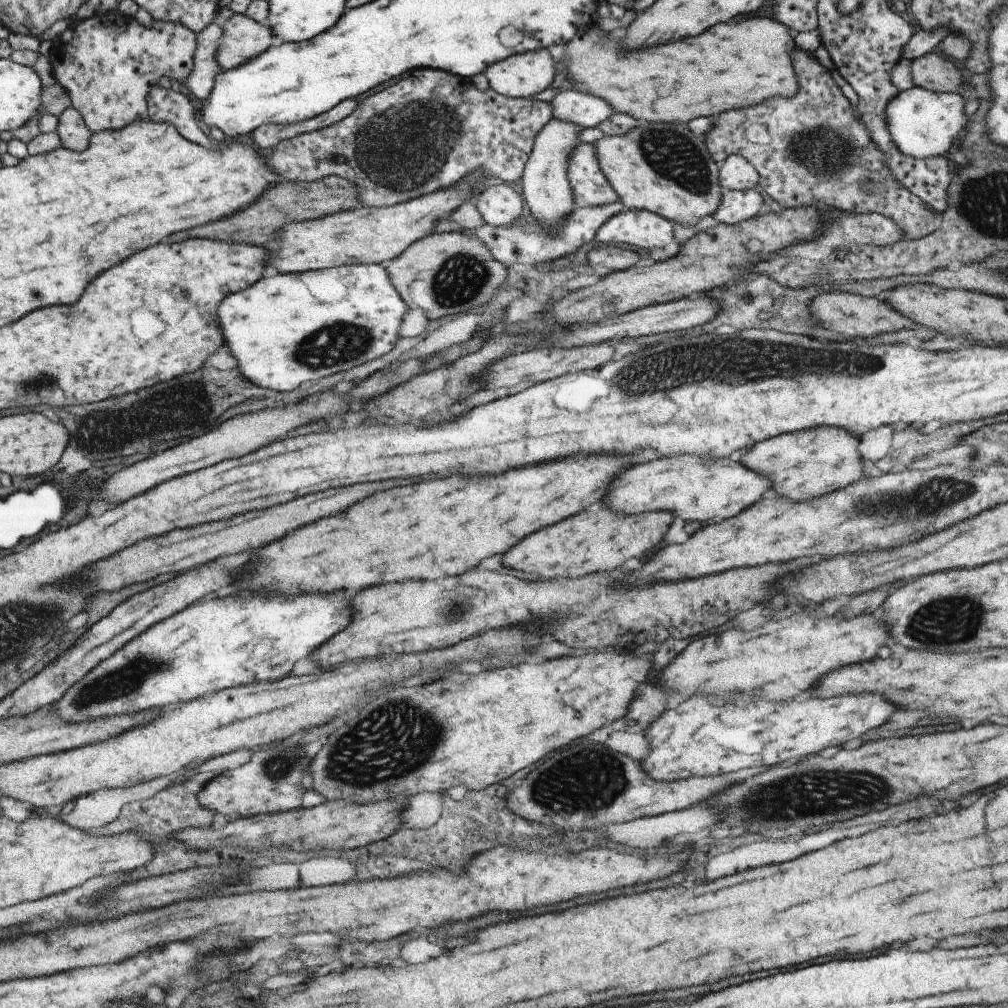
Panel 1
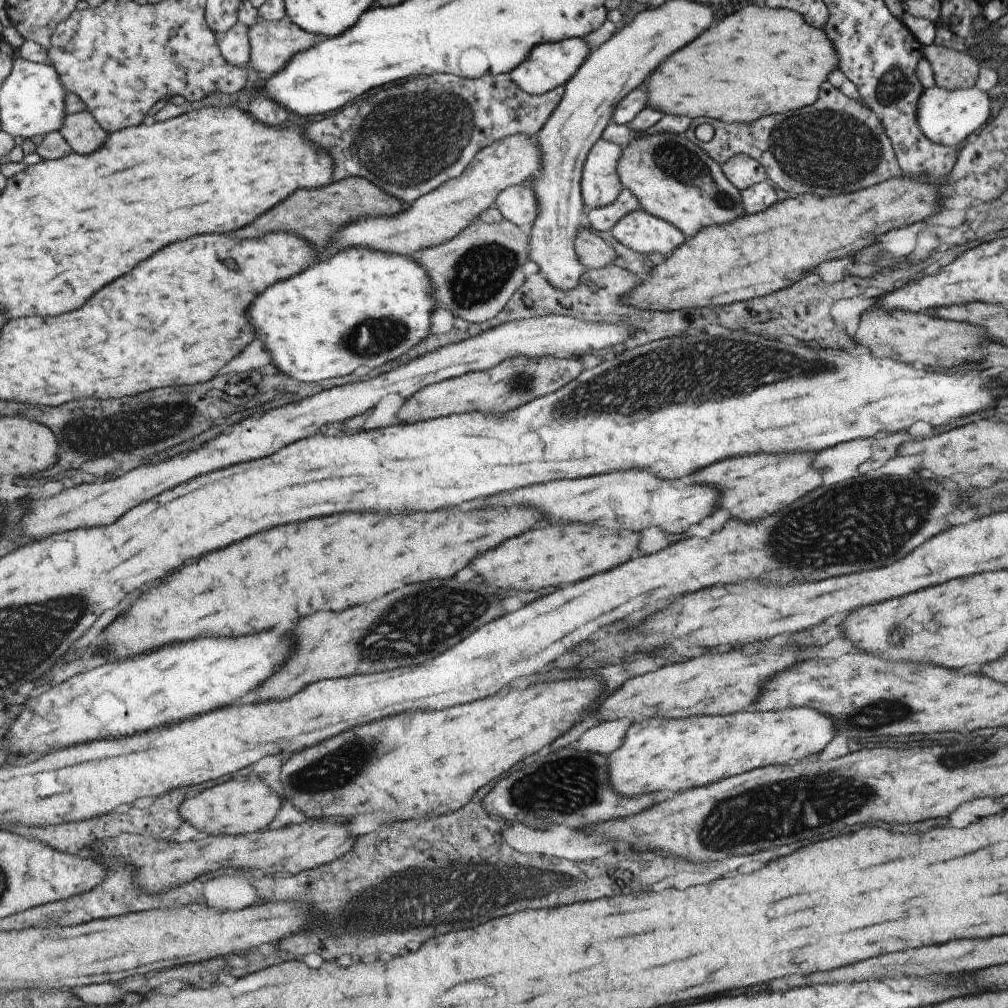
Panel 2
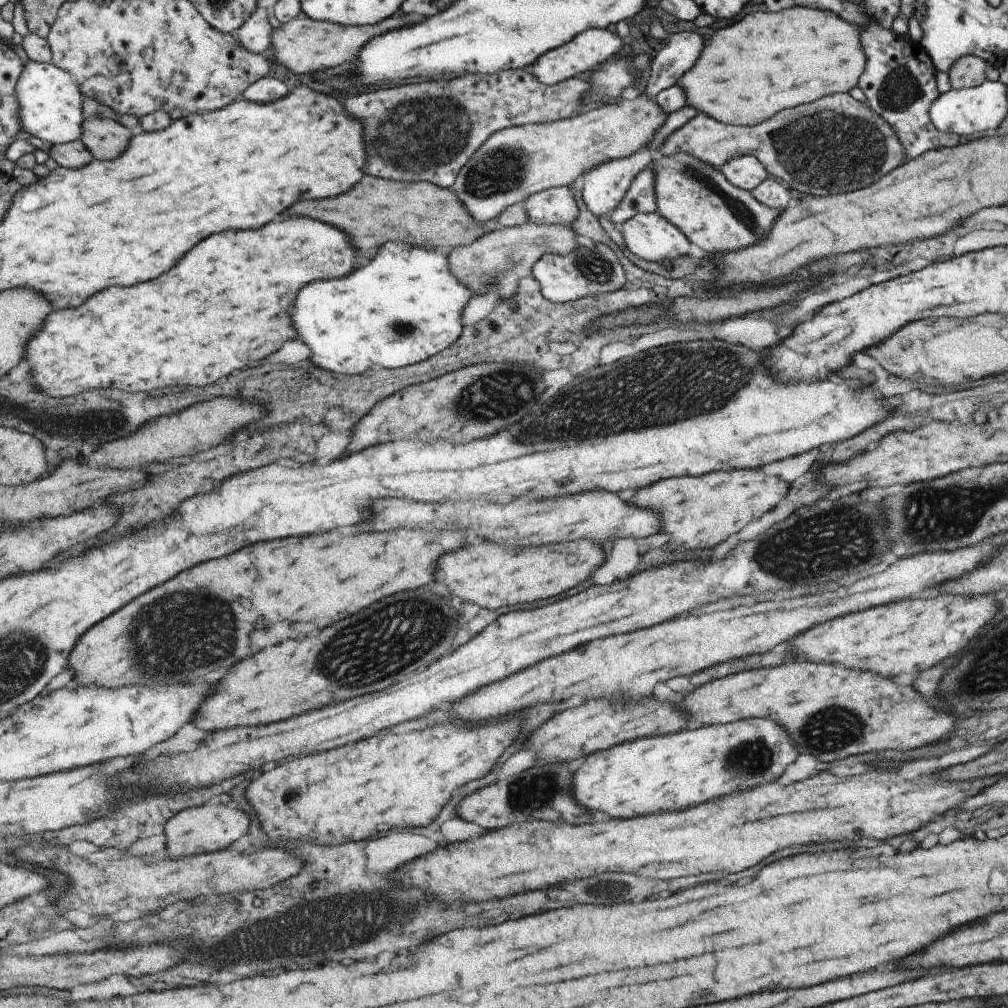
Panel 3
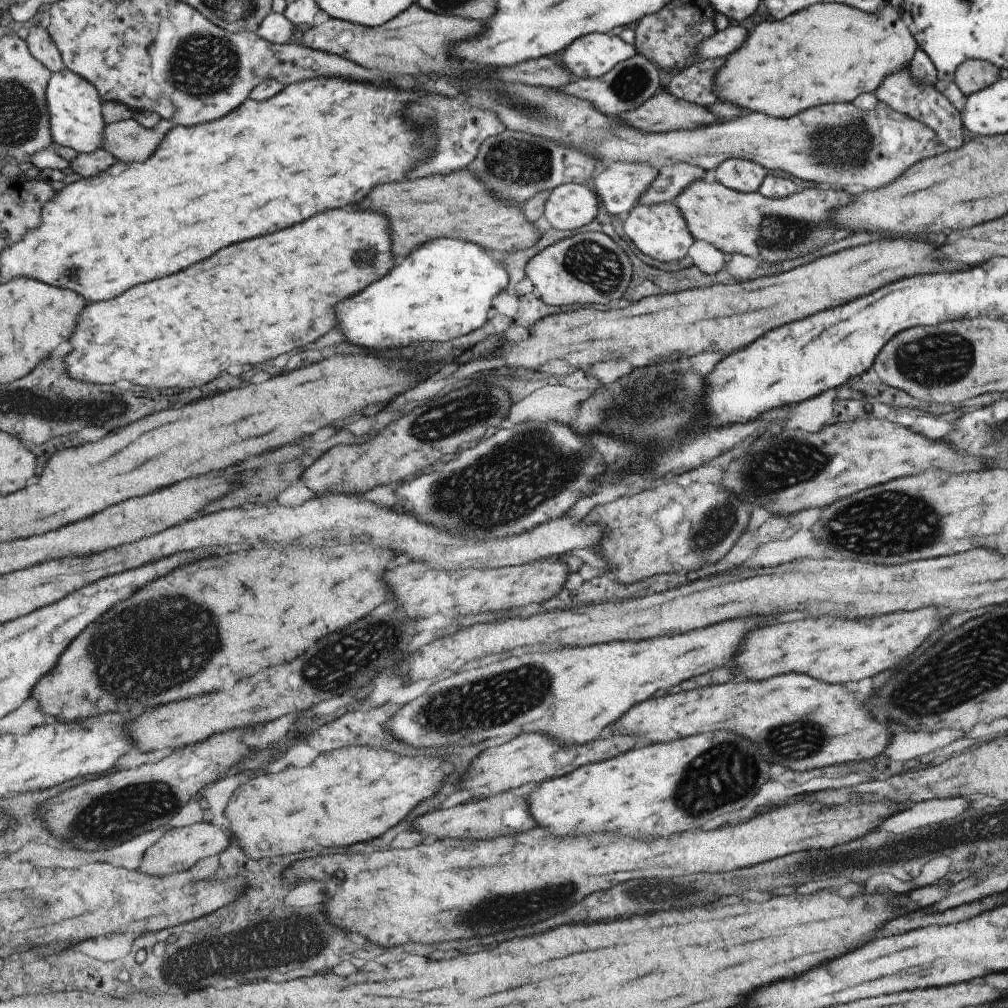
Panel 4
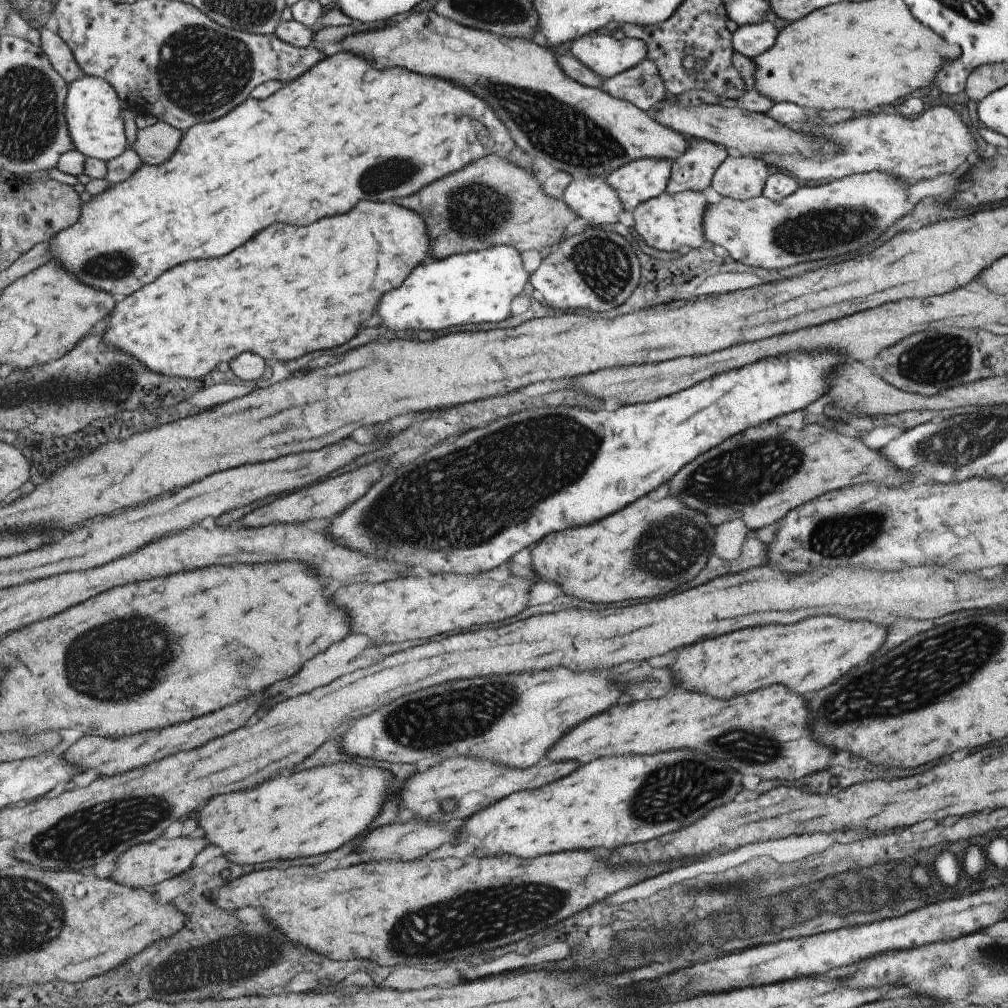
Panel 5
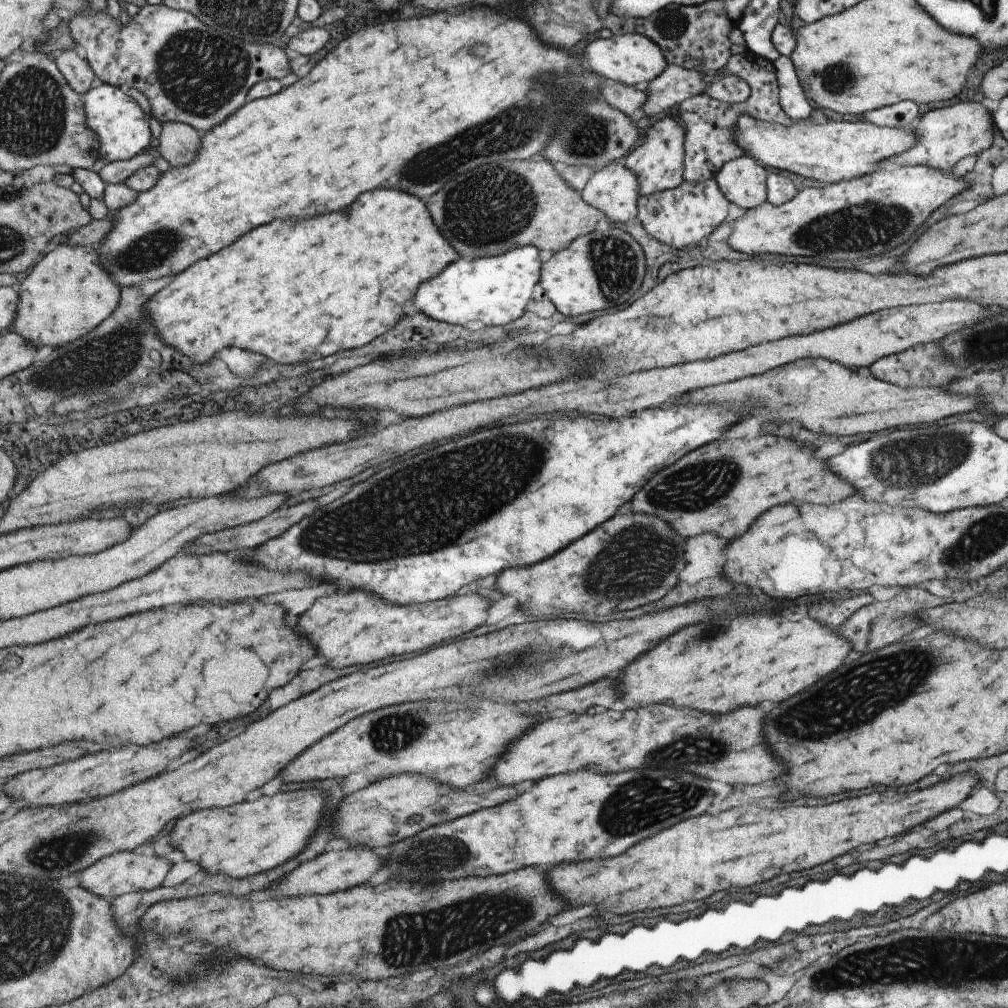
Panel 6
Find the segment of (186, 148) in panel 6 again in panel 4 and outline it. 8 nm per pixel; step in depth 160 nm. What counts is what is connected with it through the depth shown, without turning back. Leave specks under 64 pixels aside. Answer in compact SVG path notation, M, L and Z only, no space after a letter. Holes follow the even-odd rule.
M132 118L118 123L111 123L106 126L104 148L115 154L115 158L121 160L121 162L143 162L143 160L149 158L149 154L153 154L153 150L163 140L164 134L174 127L175 123L164 118L161 118L154 127L149 128L142 127L141 124L137 124Z

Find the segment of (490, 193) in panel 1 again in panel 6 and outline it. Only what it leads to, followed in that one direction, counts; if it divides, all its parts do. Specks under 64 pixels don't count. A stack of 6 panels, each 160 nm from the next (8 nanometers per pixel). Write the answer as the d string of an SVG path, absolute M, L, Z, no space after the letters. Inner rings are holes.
M610 163L594 171L579 196L611 223L626 223L637 215L637 178L627 168Z

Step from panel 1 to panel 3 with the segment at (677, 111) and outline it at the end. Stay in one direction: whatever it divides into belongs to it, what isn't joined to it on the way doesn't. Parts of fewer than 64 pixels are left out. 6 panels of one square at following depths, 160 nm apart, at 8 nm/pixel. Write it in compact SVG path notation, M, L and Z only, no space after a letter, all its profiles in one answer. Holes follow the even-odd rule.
M789 7L775 11L775 14L771 14L771 11L755 12L741 18L737 24L713 32L697 64L682 74L675 85L684 90L686 106L728 125L753 126L766 121L783 108L813 102L833 92L848 93L855 87L865 66L865 55L856 26L834 12L813 7Z

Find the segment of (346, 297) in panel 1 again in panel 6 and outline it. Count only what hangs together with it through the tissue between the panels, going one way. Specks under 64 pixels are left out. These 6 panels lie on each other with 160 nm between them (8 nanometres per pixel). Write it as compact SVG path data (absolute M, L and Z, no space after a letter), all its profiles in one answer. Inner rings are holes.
M531 245L516 247L495 257L464 257L449 264L433 280L423 282L413 302L431 320L449 325L464 326L467 322L481 322L484 327L506 325L525 311L532 288L539 280L541 264L539 250Z

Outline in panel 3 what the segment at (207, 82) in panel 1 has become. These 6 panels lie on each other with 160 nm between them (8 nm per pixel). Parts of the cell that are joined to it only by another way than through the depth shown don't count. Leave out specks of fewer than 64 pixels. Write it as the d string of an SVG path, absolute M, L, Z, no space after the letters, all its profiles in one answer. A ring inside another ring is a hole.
M257 7L233 33L244 49L255 54L269 51L273 30L269 25L269 16L271 16L271 8Z

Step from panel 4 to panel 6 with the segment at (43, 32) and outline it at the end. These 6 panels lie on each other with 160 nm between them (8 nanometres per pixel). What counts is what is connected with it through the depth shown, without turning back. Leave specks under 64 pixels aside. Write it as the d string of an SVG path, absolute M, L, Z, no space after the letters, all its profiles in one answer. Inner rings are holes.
M65 50L56 62L65 79L77 93L85 95L93 88L93 82L98 77L84 53L78 50Z

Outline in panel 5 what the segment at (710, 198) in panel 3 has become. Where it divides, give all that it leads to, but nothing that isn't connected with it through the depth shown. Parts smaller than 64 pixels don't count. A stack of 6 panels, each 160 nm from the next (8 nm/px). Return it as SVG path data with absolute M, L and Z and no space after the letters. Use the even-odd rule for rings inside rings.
M871 171L841 177L818 186L807 184L805 187L797 187L795 192L777 202L767 200L762 194L745 201L721 197L720 202L706 206L702 218L704 240L710 246L714 244L723 246L733 260L761 268L785 268L797 262L849 254L877 240L886 231L887 226L891 226L895 220L913 210L914 204L909 204L906 193L909 185L889 173Z

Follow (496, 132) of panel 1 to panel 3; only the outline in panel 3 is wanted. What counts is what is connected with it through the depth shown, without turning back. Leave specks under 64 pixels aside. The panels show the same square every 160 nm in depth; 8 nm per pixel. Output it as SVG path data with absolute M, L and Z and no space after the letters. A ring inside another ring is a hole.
M525 71L499 74L467 74L457 80L415 82L397 88L377 88L345 96L345 112L363 122L367 174L403 180L430 182L451 187L469 157L495 131L505 127L565 120L583 111L580 99L588 81L569 77L544 85Z

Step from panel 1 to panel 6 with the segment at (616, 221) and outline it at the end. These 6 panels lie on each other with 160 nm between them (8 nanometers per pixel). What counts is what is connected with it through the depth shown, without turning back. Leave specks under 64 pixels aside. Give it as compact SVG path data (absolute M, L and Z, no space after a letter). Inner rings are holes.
M713 178L703 182L685 182L673 189L640 196L637 202L637 220L647 235L660 244L680 250L705 243L705 238L719 226L727 216L729 202L715 186Z

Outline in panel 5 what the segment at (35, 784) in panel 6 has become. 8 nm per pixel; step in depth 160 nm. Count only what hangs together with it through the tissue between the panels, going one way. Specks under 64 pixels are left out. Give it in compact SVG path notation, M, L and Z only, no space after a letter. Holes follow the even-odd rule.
M253 696L253 698L247 698L247 700L239 702L239 708L237 708L237 702L235 702L231 706L225 706L219 712L213 712L213 714L189 720L185 724L177 724L177 728L171 726L171 728L165 728L165 730L159 730L159 732L143 732L143 734L135 734L135 736L127 736L127 738L117 738L117 740L85 736L77 744L73 744L69 750L65 750L65 758L69 762L75 762L75 766L79 766L79 773L87 772L87 770L96 770L98 779L114 777L121 774L121 772L127 772L127 770L145 766L149 762L155 762L157 758L161 760L161 758L171 756L175 752L197 748L197 746L201 746L203 742L207 742L211 738L217 738L221 734L227 734L227 732L235 730L237 726L243 726L243 722L253 714L257 704L261 704L261 698Z

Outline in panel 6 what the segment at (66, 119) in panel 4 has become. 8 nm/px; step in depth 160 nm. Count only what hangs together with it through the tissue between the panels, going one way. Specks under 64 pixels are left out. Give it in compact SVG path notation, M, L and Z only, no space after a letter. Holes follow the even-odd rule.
M108 83L91 88L83 95L83 104L87 114L87 128L91 130L91 134L99 134L101 146L94 150L99 150L101 160L106 160L107 163L127 161L149 146L149 113L145 114L137 106L137 102L131 96L123 94L119 88Z

